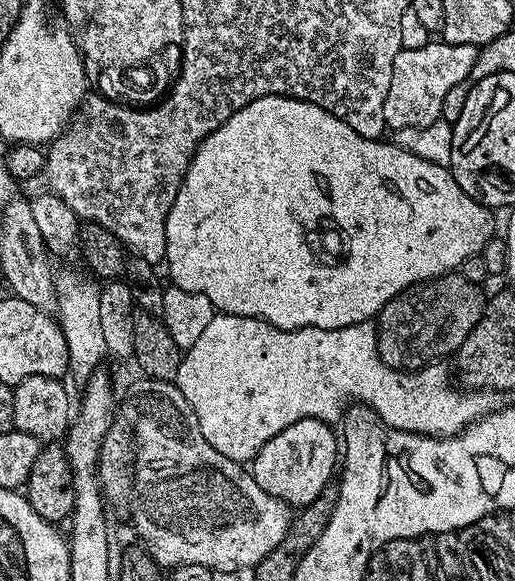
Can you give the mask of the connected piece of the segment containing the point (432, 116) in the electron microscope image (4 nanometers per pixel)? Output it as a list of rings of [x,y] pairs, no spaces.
[[[431,40],[426,43],[424,48],[412,48],[411,50],[401,50],[396,56],[396,60],[392,64],[392,84],[388,88],[388,100],[384,100],[384,120],[386,121],[387,127],[391,131],[401,132],[404,130],[415,130],[421,126],[427,126],[433,122],[439,121],[442,116],[442,109],[444,108],[444,96],[448,96],[448,92],[452,92],[452,88],[456,88],[456,84],[466,82],[470,78],[472,72],[472,64],[476,64],[478,59],[479,47],[473,46],[472,44],[448,44],[441,40]]]

